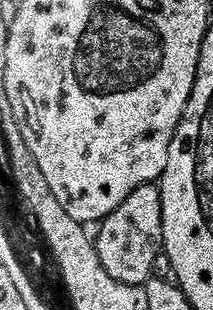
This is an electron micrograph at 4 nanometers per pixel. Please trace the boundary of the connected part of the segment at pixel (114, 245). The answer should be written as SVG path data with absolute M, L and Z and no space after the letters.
M152 185L137 189L109 218L103 220L98 231L97 246L101 265L105 265L105 273L109 273L109 277L113 277L125 285L143 287L146 279L154 273L155 262L161 259L163 251L163 202L159 196L158 186Z

